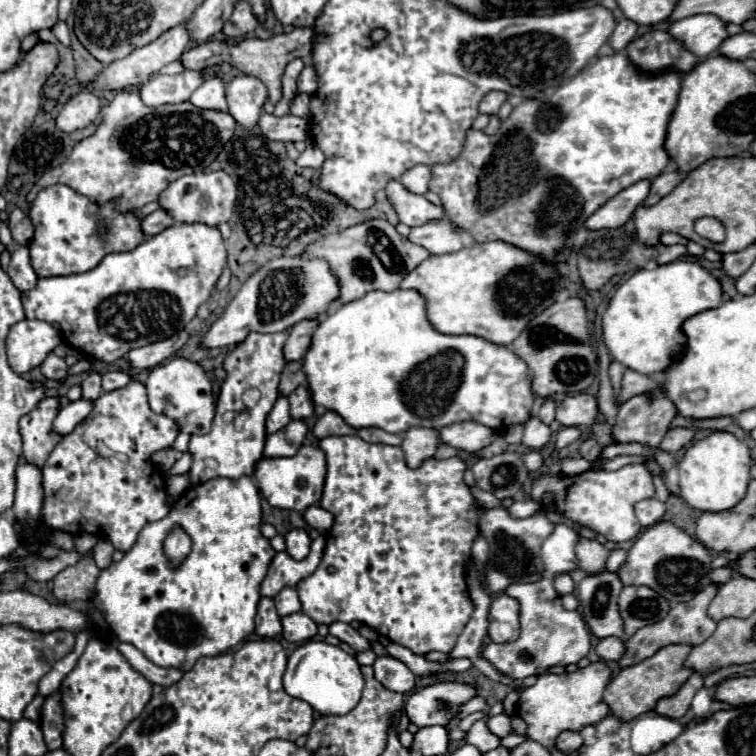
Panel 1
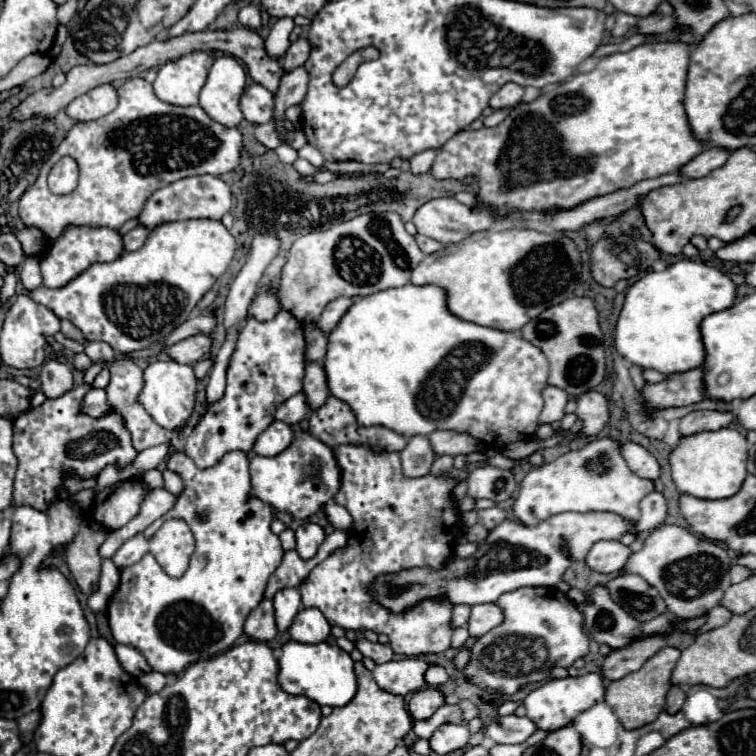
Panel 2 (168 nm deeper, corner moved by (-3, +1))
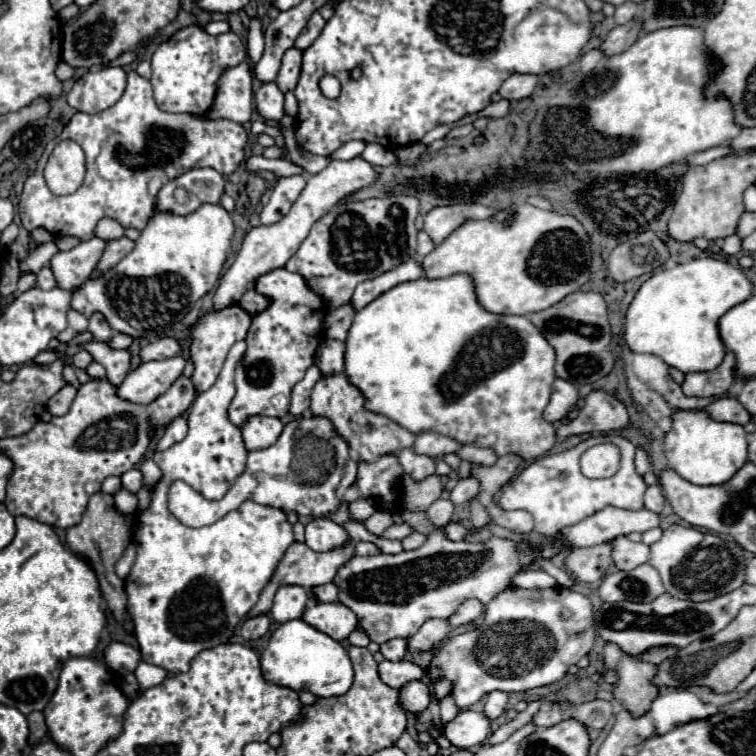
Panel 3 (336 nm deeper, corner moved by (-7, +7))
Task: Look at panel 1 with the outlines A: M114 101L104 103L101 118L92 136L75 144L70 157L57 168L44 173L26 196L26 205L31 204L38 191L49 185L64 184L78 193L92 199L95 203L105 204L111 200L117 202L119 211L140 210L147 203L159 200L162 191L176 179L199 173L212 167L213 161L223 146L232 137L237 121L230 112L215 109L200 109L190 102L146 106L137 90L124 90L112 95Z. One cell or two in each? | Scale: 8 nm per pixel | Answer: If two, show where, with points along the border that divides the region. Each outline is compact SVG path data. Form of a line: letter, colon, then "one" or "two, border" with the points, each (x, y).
A: one

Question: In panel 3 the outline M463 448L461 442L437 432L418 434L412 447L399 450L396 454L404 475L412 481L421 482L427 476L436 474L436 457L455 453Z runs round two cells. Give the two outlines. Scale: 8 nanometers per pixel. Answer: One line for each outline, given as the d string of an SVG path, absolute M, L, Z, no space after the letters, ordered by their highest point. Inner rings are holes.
M422 432L422 434L417 435L412 447L417 454L425 454L436 459L436 457L443 457L445 454L457 452L460 448L463 448L463 444L444 434Z
M413 447L399 450L396 456L401 463L404 475L410 477L412 481L421 482L427 476L436 474L435 459L425 454L417 454Z

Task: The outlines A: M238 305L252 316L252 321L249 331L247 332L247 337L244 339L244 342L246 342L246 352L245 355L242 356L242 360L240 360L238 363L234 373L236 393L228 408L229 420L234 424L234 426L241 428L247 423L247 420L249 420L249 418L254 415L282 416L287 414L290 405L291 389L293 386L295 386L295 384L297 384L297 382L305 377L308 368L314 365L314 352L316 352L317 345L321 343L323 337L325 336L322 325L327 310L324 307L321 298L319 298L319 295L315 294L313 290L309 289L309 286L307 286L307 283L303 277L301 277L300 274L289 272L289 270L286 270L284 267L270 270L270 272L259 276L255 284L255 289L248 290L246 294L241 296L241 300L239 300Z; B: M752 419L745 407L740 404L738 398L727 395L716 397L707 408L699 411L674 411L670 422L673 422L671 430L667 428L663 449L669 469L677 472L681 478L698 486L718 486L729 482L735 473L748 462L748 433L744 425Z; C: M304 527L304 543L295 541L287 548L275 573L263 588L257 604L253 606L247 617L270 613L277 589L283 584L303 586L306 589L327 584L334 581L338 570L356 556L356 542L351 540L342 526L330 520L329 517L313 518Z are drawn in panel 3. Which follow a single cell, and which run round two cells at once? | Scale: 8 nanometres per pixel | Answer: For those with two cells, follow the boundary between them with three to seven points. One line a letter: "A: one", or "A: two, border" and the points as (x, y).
A: two, border (253, 289), (258, 293), (264, 294), (270, 302), (267, 307), (252, 316)
B: two, border (704, 410), (717, 421), (740, 423), (743, 425)
C: two, border (349, 538), (325, 551), (315, 551), (306, 543), (303, 543)

